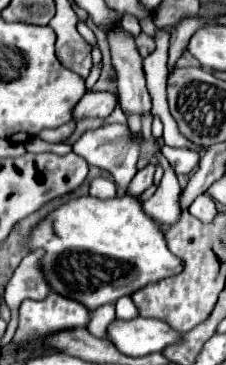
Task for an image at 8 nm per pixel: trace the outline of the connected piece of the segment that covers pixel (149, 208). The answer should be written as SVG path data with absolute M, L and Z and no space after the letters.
M156 151L154 157L158 159L158 165L164 169L164 177L158 185L158 191L148 201L144 201L144 211L162 225L174 225L174 221L178 221L182 213L178 207L178 197L182 189L168 159L160 151Z

